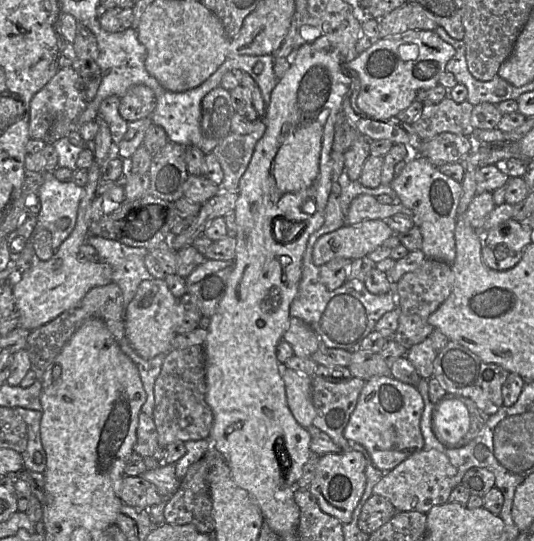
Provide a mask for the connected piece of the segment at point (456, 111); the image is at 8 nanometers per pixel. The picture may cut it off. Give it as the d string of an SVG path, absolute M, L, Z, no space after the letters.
M447 95L437 104L423 105L421 115L411 125L423 141L444 132L472 138L472 111L473 105L468 101L457 103Z

